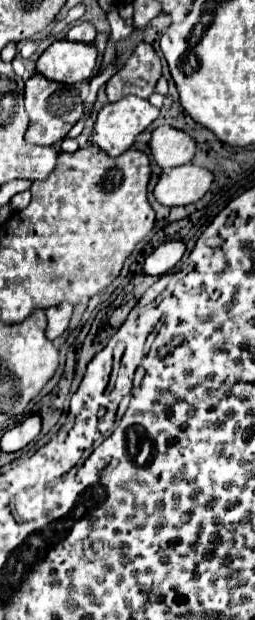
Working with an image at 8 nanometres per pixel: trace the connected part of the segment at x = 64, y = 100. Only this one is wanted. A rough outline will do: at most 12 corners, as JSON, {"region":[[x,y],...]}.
{"region":[[25,82],[27,142],[57,144],[83,118],[79,88]]}

